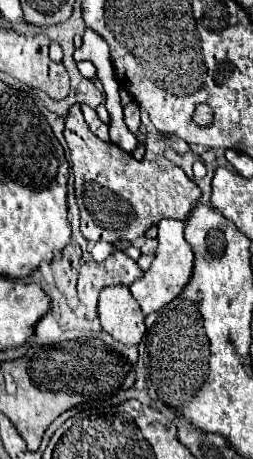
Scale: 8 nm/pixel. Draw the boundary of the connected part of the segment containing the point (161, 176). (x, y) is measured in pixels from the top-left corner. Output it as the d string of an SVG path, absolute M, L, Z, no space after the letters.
M73 105L65 119L65 139L71 151L77 205L81 211L81 233L89 241L135 241L161 219L187 221L187 215L201 199L201 189L185 171L165 159L157 141L147 145L143 161L125 155L117 145L97 139L79 109Z

